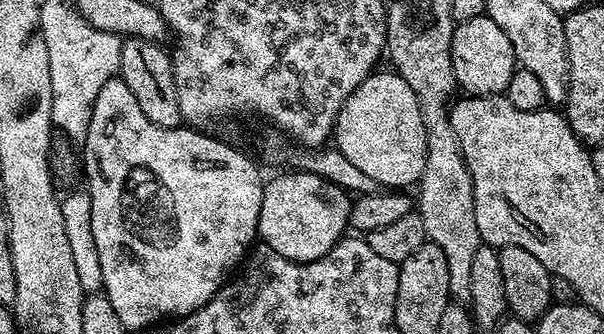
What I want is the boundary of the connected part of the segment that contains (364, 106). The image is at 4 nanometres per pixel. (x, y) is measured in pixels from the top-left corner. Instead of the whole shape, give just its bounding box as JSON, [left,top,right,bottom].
[333,70,425,190]

